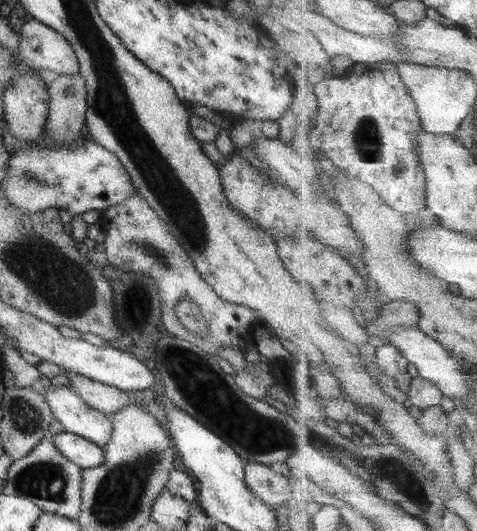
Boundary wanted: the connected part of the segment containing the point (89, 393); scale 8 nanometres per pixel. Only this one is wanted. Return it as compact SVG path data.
M61 370L59 378L71 388L80 400L83 400L89 408L102 412L106 416L116 414L120 408L128 406L132 402L130 393L118 390L107 384L87 379L81 374Z

